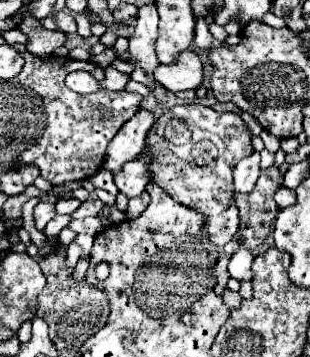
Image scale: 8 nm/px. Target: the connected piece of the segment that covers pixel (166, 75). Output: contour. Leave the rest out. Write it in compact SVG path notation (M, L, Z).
M185 50L173 64L161 64L155 70L155 78L169 92L199 88L203 84L203 62L193 50Z

